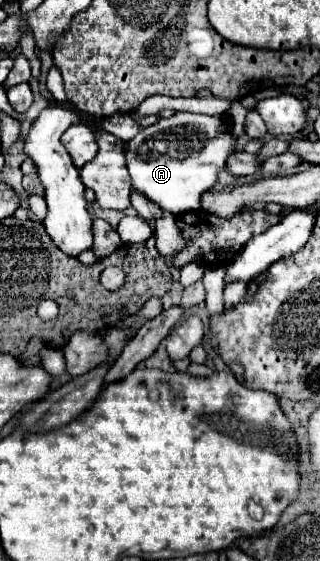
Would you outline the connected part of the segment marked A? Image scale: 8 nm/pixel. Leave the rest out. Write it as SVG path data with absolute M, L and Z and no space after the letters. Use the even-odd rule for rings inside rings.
M175 111L169 119L159 119L155 125L139 131L131 141L127 141L127 165L131 175L131 185L157 203L161 209L167 209L175 215L185 211L199 209L199 197L203 191L209 191L217 183L219 171L227 169L227 159L235 147L235 135L231 135L231 125L225 131L225 115L209 117L187 111ZM187 129L199 129L207 135L201 151L189 149L189 141L179 137Z

